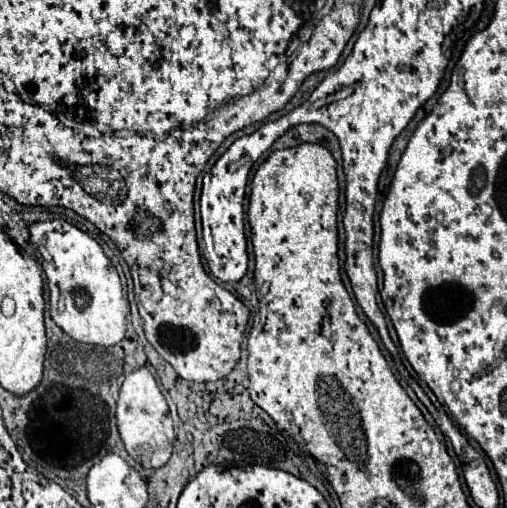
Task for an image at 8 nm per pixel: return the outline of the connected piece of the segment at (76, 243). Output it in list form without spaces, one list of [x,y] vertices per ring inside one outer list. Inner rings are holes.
[[[63,219],[37,221],[29,227],[29,233],[35,245],[35,257],[47,275],[51,319],[77,341],[99,347],[119,343],[125,337],[129,303],[123,299],[117,269],[101,245]]]

